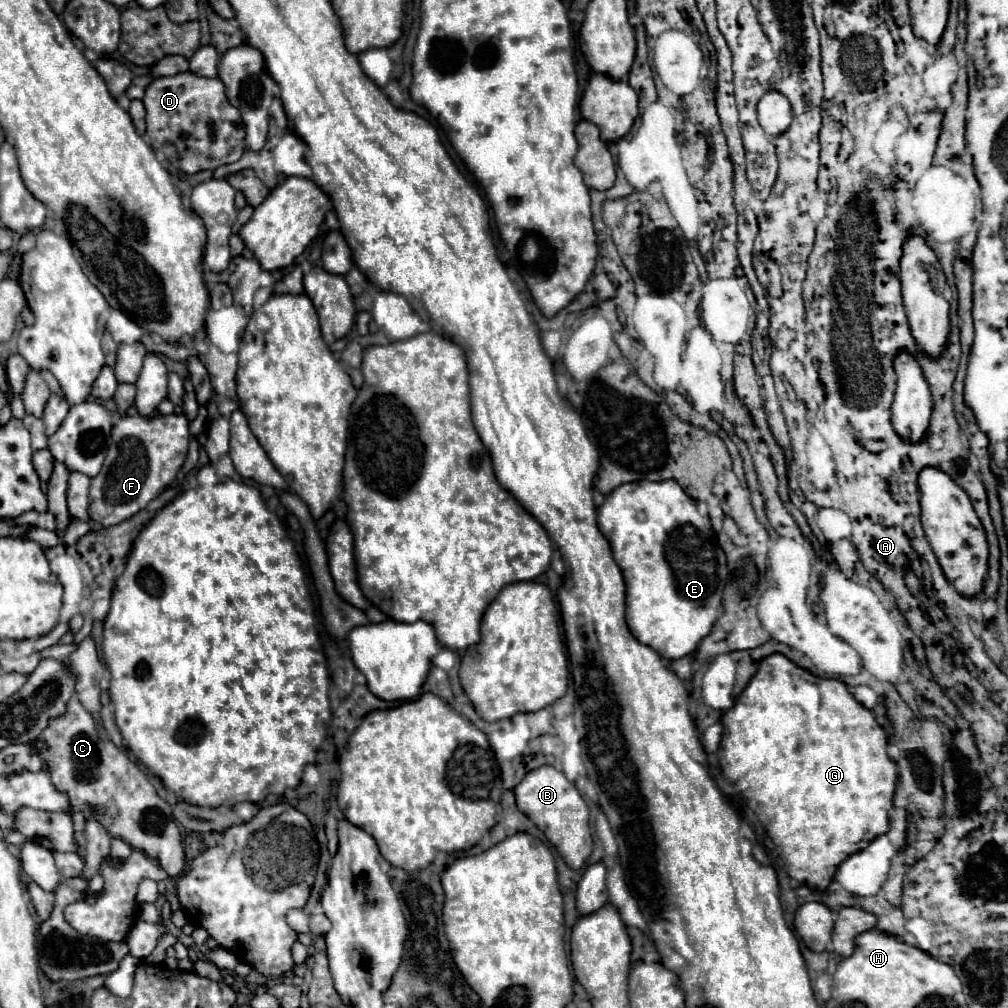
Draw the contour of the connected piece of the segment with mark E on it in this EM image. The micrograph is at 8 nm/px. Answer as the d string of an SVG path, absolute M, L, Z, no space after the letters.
M650 480L630 482L630 484L622 484L620 488L612 490L612 492L606 496L606 502L598 508L598 526L600 526L600 532L606 536L606 540L610 542L614 560L616 560L616 564L620 566L620 570L622 570L622 574L624 574L624 582L626 582L626 622L628 622L630 632L632 632L642 644L654 648L660 656L664 656L664 658L668 658L668 660L678 660L678 658L682 658L682 656L694 652L696 646L698 646L698 642L700 642L704 636L708 636L708 632L712 630L714 622L718 620L718 614L720 614L720 608L722 608L722 590L724 590L724 584L726 584L726 578L728 578L728 568L726 568L724 552L718 548L716 536L712 534L712 526L710 526L710 522L698 512L696 502L678 486L676 480L664 480L664 482L650 482Z

